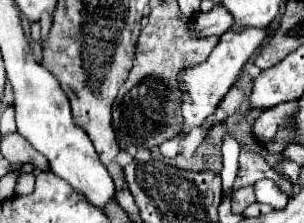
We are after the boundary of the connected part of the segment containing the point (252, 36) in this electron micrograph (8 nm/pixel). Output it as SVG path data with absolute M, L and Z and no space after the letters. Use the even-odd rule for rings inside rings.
M244 29L242 33L226 31L220 37L220 43L214 47L214 53L210 53L210 57L202 65L196 65L194 69L184 69L178 75L178 83L180 83L180 91L182 91L182 117L184 117L184 127L182 127L182 131L176 137L172 137L170 141L164 141L158 147L164 157L176 157L178 155L178 143L180 143L180 139L184 135L188 135L194 127L202 125L202 121L216 111L216 107L222 101L222 97L228 93L228 89L238 79L244 63L262 45L262 41L264 41L266 35L268 35L266 29Z

